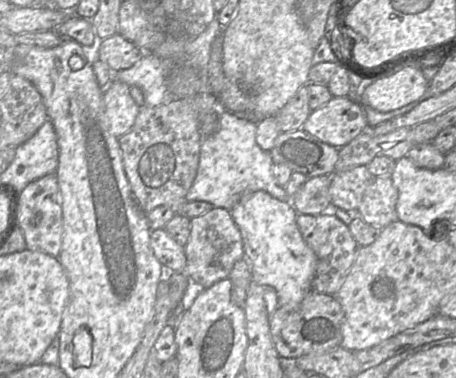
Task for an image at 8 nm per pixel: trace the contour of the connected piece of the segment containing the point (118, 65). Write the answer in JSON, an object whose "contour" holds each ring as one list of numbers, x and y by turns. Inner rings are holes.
{"contour":[[120,33,98,41,98,59,112,72,128,69,143,57,143,51]]}

